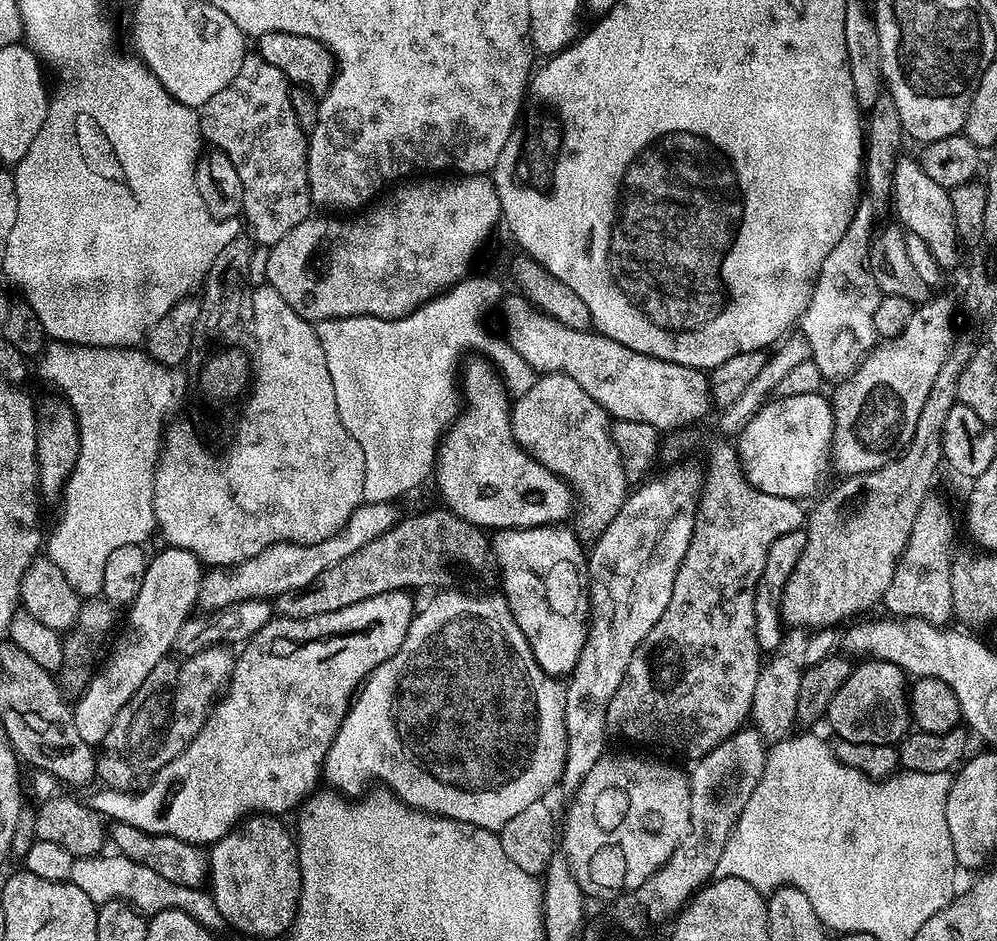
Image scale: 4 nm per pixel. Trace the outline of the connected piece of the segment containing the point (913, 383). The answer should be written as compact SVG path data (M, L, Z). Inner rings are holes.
M935 298L913 307L910 322L906 322L904 329L897 336L877 343L853 368L852 372L837 383L836 393L831 393L830 396L832 406L830 464L833 469L836 467L838 471L844 472L840 474L845 477L860 476L864 472L873 472L879 469L877 464L870 460L870 456L864 456L862 448L854 442L854 438L848 432L852 414L856 412L858 402L864 398L870 384L872 386L876 382L910 384L910 386L904 386L904 388L922 388L922 392L930 394L930 390L934 386L934 378L938 374L938 370L942 368L942 362L946 362L948 351L952 348L954 339L954 333L952 333L952 308L954 312L953 302L951 304L948 300L935 300ZM868 372L872 372L872 382L870 382L870 378L866 378ZM856 384L860 388L854 388Z

